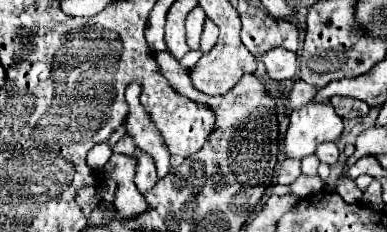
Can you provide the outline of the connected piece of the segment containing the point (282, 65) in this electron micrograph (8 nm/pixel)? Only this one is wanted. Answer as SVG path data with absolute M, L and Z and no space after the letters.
M273 48L265 56L259 56L273 80L291 80L297 72L297 56L285 48Z

